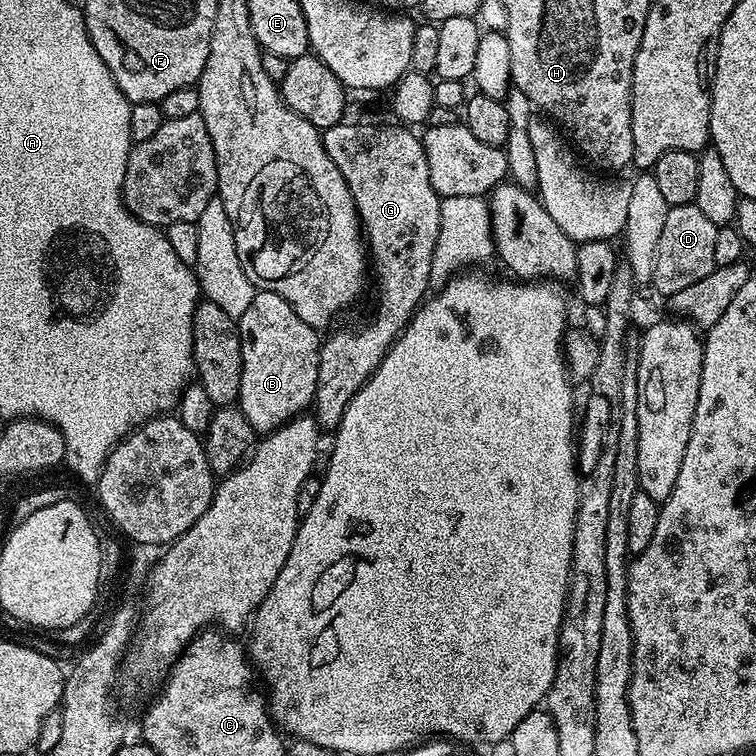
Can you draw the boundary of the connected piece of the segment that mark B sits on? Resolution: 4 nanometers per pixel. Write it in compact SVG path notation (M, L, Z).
M257 291L254 302L250 302L246 314L240 316L238 323L242 346L242 386L238 407L255 432L267 434L301 415L307 409L304 407L307 404L309 407L315 401L322 340L317 329L311 328L306 322L302 322L302 318L298 318L298 314L294 314L286 298L278 298L278 294L273 292Z

